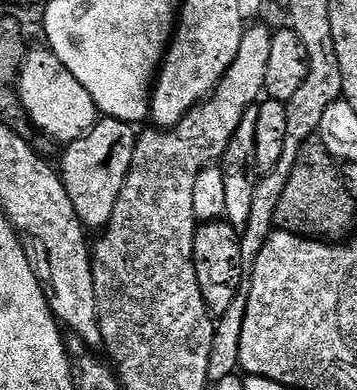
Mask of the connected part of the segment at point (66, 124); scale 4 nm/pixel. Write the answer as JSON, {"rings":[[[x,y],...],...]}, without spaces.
{"rings":[[[29,47],[24,54],[20,75],[16,78],[16,93],[20,96],[23,115],[44,136],[67,146],[82,138],[98,123],[96,103],[86,94],[86,86],[58,62],[47,47]]]}

